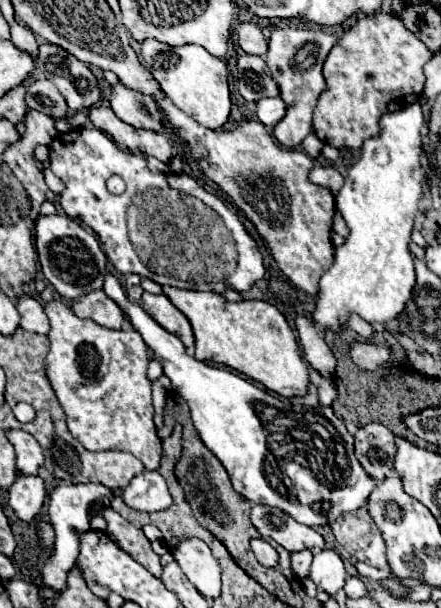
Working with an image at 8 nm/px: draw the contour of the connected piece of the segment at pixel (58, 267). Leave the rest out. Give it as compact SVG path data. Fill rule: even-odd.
M67 214L39 216L35 224L35 246L43 276L63 298L75 300L83 294L103 288L107 274L107 256L103 254L95 234L81 222L69 218Z

